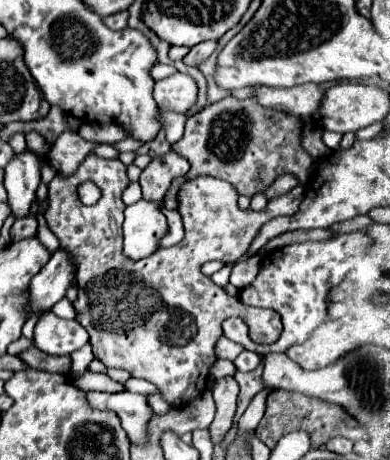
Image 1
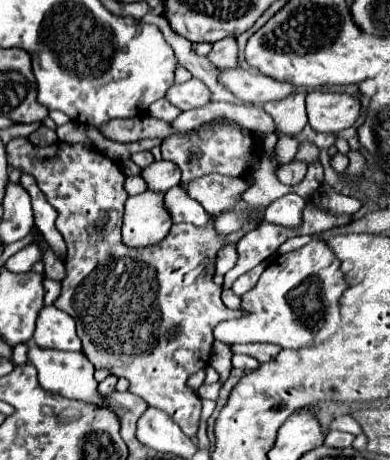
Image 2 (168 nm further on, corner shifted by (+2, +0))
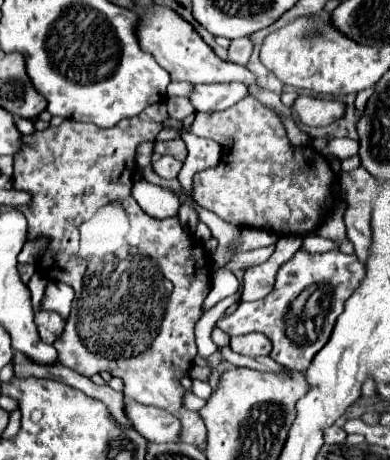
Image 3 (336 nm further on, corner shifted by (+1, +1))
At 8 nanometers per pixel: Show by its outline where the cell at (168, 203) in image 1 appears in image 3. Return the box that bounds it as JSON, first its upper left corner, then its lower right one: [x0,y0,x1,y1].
[154,139,188,161]

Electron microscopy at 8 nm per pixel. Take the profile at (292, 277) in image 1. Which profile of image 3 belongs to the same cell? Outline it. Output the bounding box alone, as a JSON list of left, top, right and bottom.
[216,249,364,371]

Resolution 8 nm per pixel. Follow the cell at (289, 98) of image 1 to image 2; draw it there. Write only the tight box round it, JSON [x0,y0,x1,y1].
[217,68,295,106]

